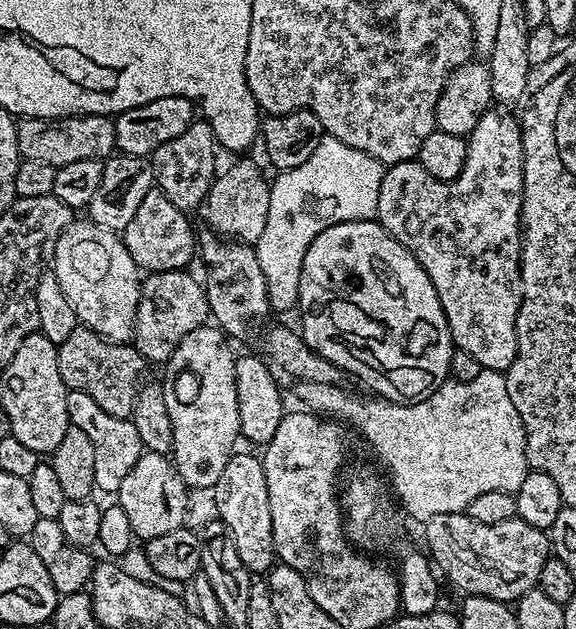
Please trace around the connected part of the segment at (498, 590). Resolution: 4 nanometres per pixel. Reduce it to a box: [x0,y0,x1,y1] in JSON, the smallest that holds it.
[423,512,551,604]

